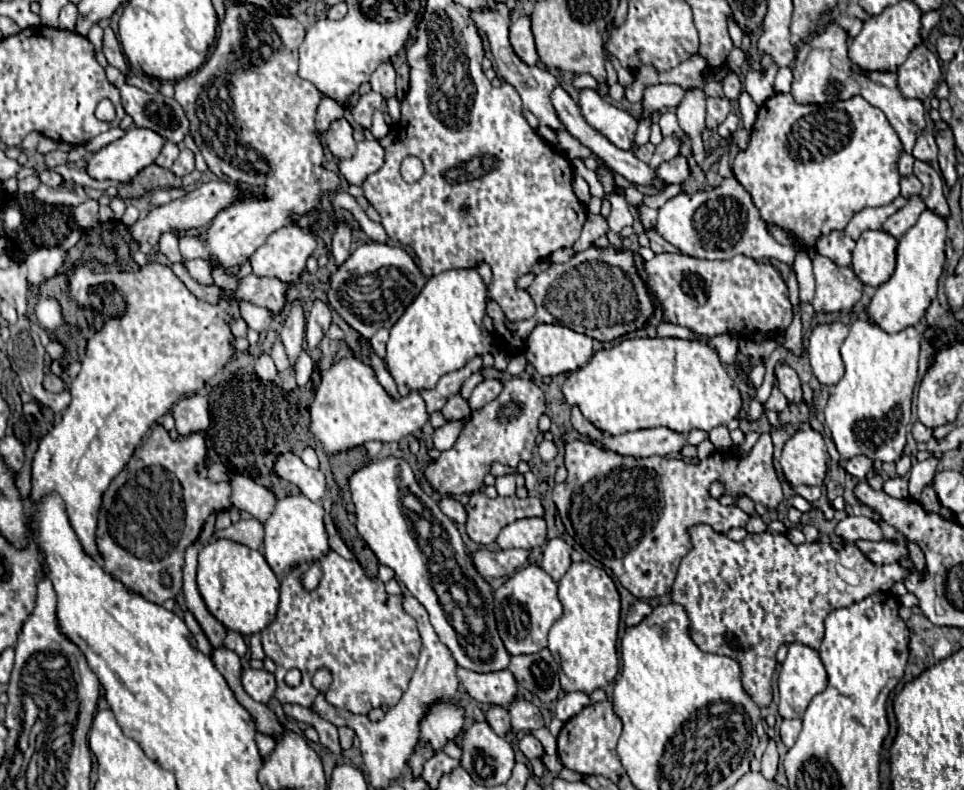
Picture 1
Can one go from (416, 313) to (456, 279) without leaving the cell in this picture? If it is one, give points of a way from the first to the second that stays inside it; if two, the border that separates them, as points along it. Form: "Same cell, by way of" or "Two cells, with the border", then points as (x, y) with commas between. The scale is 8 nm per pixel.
Same cell, by way of (439, 319), (448, 294)

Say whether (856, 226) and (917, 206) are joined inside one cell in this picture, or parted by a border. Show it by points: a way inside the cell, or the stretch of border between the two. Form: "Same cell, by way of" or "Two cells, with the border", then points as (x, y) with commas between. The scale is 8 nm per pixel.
Two cells, with the border (883, 228), (886, 219), (894, 215), (896, 211), (899, 211), (907, 203), (907, 198)

